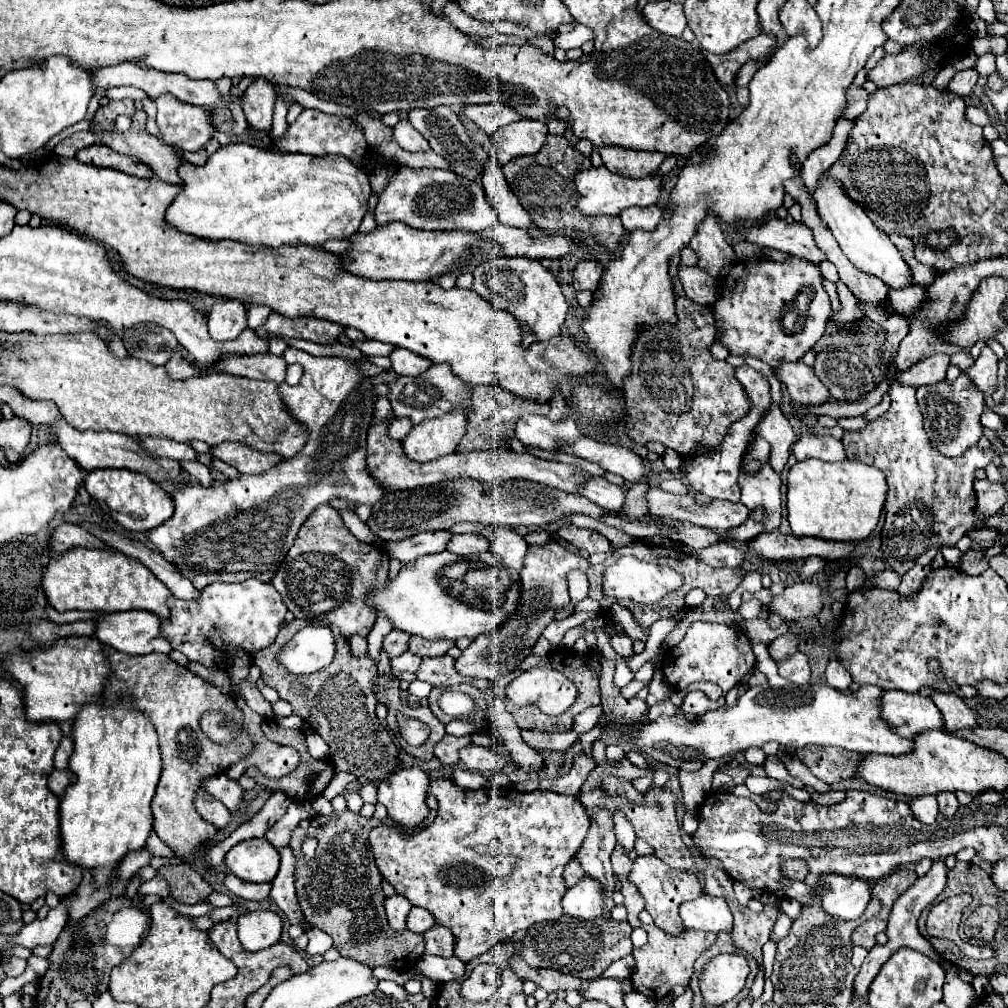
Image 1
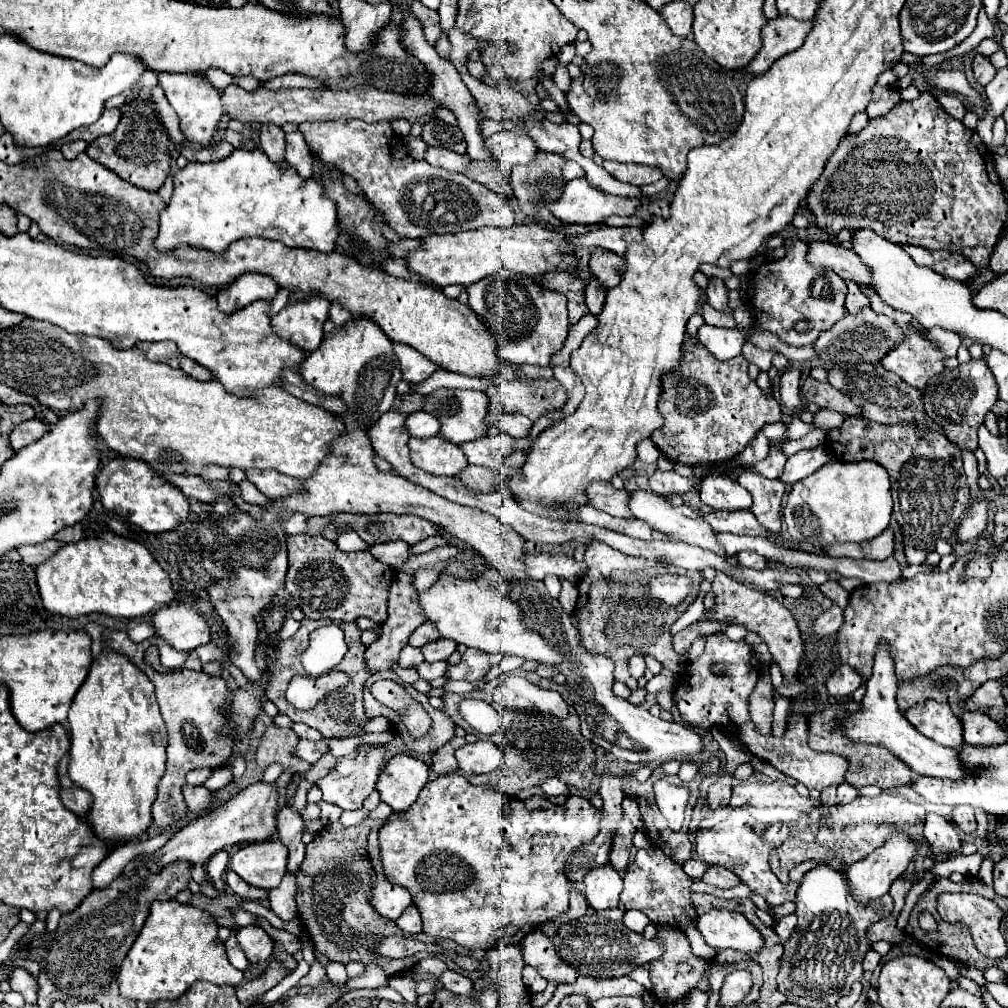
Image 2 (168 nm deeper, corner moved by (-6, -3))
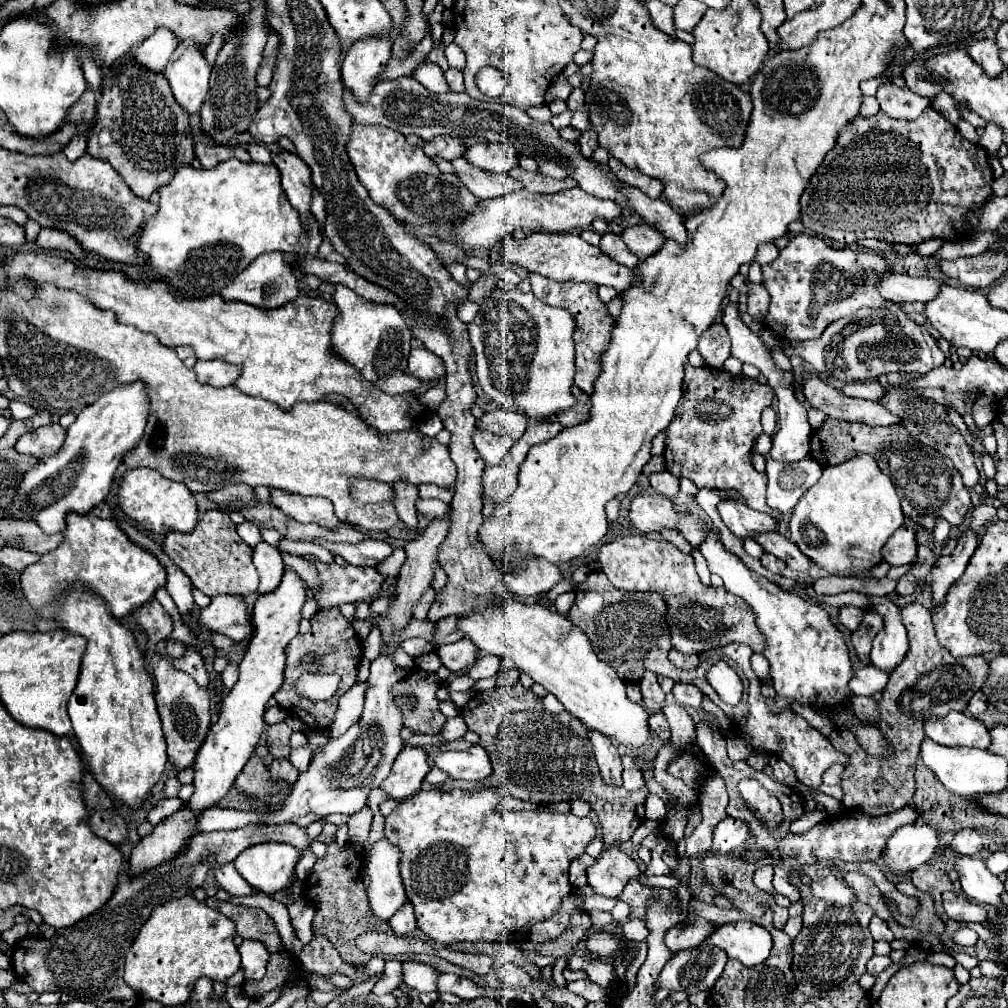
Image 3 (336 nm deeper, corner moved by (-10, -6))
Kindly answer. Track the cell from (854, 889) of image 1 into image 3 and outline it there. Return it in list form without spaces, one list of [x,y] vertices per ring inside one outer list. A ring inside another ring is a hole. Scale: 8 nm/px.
[[[918,823],[902,825],[892,833],[884,851],[884,863],[888,873],[900,877],[914,871],[916,867],[932,859],[938,845],[940,841],[934,827]]]

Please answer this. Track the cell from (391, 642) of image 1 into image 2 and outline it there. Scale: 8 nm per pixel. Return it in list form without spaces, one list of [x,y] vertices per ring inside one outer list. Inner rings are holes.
[[[424,622],[422,626],[418,626],[418,628],[410,634],[408,644],[410,644],[410,646],[424,646],[426,642],[432,642],[432,640],[438,640],[438,638],[440,638],[438,630],[436,630],[430,622]]]

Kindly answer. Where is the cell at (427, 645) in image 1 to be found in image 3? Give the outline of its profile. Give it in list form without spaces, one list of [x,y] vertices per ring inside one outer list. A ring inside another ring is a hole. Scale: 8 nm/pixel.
[[[460,639],[456,643],[438,647],[438,657],[450,671],[466,671],[476,661],[476,655],[478,649],[468,639]]]

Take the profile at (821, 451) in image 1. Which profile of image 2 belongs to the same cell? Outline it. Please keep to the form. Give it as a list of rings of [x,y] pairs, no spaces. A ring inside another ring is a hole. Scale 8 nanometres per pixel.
[[[824,446],[810,448],[810,450],[800,450],[800,452],[796,452],[788,458],[788,462],[784,466],[782,480],[788,482],[788,486],[792,486],[798,480],[816,472],[820,466],[824,466],[830,460],[832,460],[832,456],[828,454],[828,450],[824,450]]]

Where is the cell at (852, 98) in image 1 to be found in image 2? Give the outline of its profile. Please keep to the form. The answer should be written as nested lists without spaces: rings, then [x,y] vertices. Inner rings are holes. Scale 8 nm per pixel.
[[[874,86],[872,88],[872,100],[868,104],[868,110],[866,114],[870,118],[876,118],[876,116],[884,116],[890,108],[894,108],[894,104],[900,100],[900,96],[896,94],[896,90],[892,88],[884,88],[884,86]]]

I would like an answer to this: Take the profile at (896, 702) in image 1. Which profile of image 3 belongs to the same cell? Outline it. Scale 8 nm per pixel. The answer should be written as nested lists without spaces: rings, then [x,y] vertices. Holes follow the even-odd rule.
[[[950,711],[946,717],[932,717],[926,721],[926,737],[948,747],[978,747],[988,749],[990,733],[986,725],[960,711]]]

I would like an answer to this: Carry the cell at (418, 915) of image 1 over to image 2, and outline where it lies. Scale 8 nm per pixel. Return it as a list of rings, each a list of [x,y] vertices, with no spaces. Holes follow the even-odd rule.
[[[410,906],[398,920],[396,920],[398,928],[404,930],[406,934],[418,934],[422,932],[422,918],[420,912],[416,910],[416,906]]]

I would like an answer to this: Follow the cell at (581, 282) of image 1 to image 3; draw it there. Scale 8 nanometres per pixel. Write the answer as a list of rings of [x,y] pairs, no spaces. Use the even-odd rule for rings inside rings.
[[[604,233],[602,239],[600,239],[600,249],[608,257],[612,257],[614,261],[618,261],[626,267],[636,267],[638,265],[638,257],[628,247],[624,247],[622,237],[616,235],[616,233]]]

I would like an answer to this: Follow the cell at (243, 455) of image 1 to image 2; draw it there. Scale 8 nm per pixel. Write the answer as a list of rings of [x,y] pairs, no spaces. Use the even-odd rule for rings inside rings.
[[[254,470],[254,474],[246,476],[268,498],[282,498],[302,490],[302,482],[298,478],[286,478],[286,474],[276,474],[274,470]]]

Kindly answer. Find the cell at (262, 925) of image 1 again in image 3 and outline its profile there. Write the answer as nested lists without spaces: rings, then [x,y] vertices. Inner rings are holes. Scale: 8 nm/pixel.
[[[244,939],[242,945],[238,947],[240,957],[242,957],[242,971],[244,979],[260,979],[266,973],[266,961],[268,961],[268,951],[260,941],[250,941]]]

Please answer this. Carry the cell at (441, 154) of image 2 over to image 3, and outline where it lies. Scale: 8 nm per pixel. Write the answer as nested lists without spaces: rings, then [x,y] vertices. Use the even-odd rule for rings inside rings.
[[[462,157],[452,161],[460,181],[470,189],[472,195],[476,195],[478,199],[494,199],[494,197],[502,197],[508,195],[512,191],[520,191],[524,185],[516,179],[512,179],[508,173],[488,173],[482,169],[472,167],[470,163],[466,163]]]

